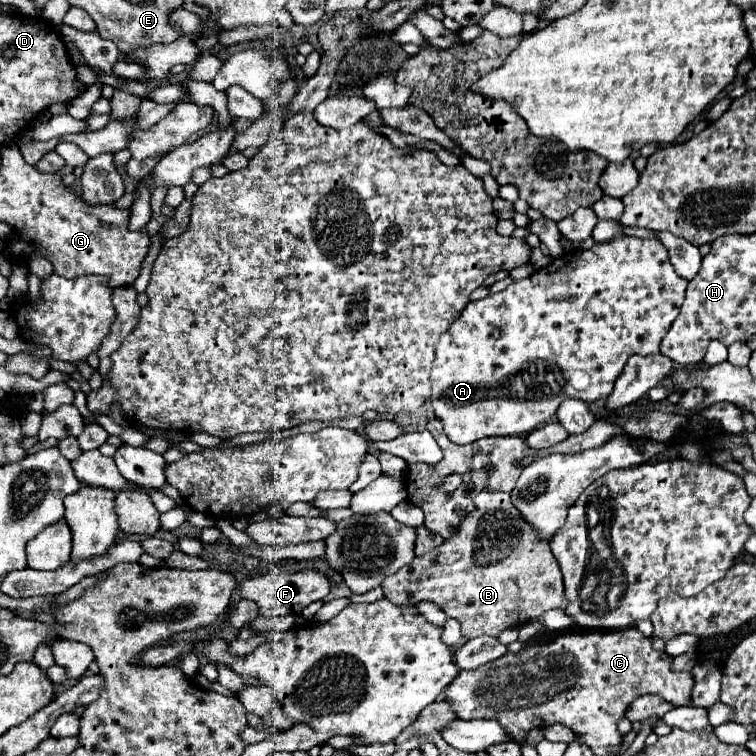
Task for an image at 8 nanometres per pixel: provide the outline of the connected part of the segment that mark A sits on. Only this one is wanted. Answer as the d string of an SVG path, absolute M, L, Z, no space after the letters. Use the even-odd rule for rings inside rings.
M617 235L607 243L595 243L591 249L581 251L581 249L573 249L563 253L561 257L553 259L547 267L537 269L535 273L531 273L529 277L511 283L507 289L495 293L495 295L487 295L481 301L473 301L469 303L463 313L457 317L457 321L453 321L453 325L441 335L441 341L437 343L437 351L435 351L435 361L433 361L433 369L431 369L431 403L435 409L437 419L443 421L443 429L447 433L447 437L457 443L457 445L467 445L473 443L481 437L493 437L493 435L527 435L533 429L537 429L539 425L547 423L559 409L559 405L567 399L567 397L577 397L583 399L587 403L593 403L597 399L605 399L609 397L609 393L613 391L613 385L617 381L617 377L621 375L627 359L631 355L651 355L651 353L659 353L659 343L661 339L667 335L669 327L673 325L675 317L679 315L679 307L683 303L683 293L685 293L687 281L683 277L679 277L669 261L669 253L667 249L657 241L657 239L637 239L637 237L623 237ZM517 377L517 399L513 399L509 395L509 381Z

